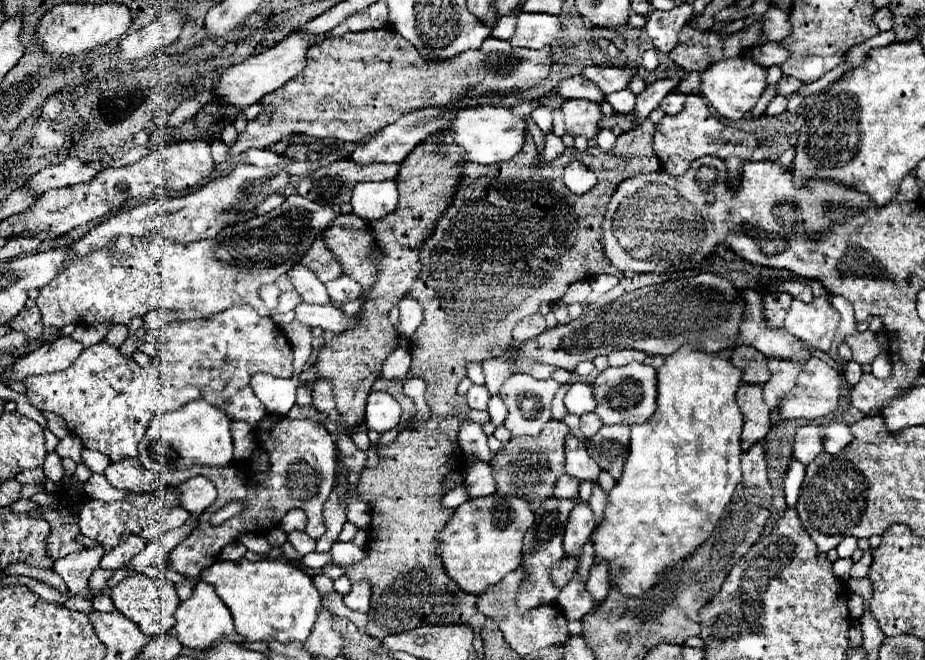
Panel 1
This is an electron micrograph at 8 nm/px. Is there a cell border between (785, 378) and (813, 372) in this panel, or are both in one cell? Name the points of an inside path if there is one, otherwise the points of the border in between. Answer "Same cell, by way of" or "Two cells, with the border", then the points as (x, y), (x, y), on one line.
Two cells, with the border (780, 419), (779, 406), (781, 405), (781, 402), (786, 398), (786, 395), (789, 395), (795, 389), (795, 386), (797, 386), (797, 380), (803, 366)

